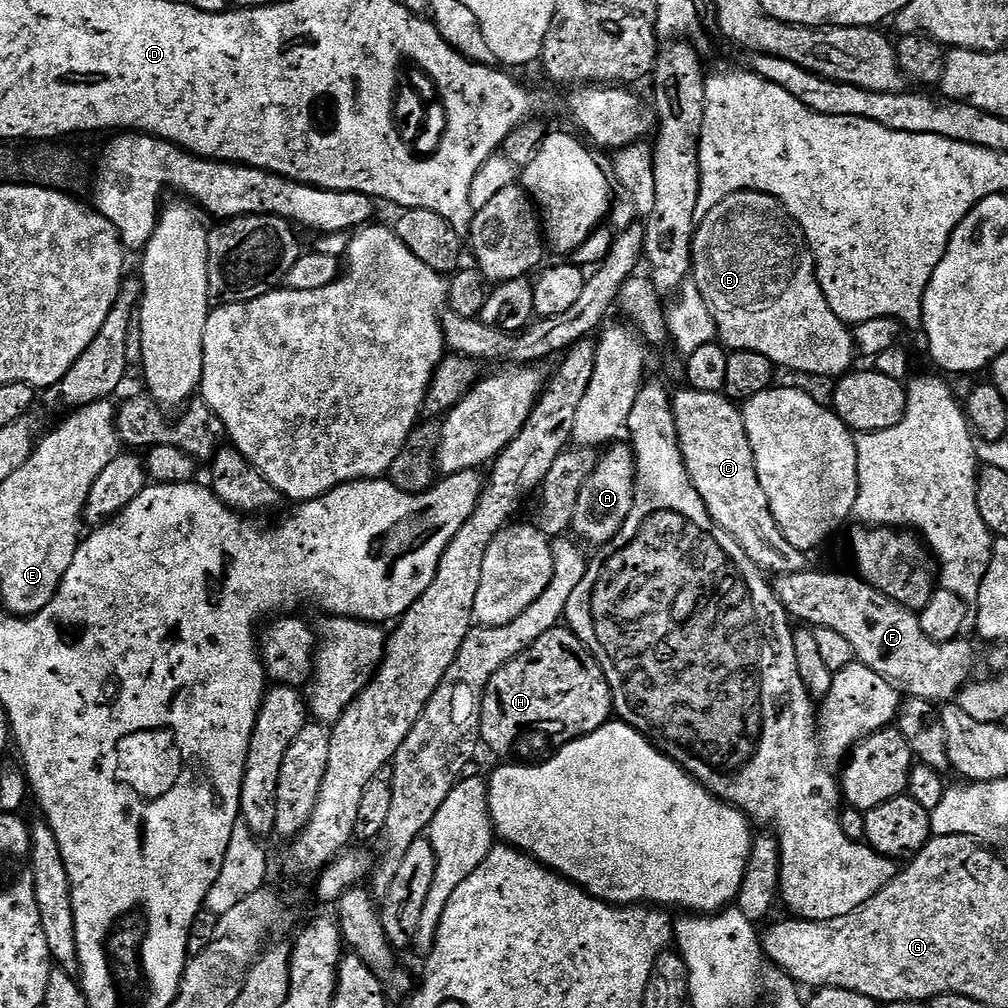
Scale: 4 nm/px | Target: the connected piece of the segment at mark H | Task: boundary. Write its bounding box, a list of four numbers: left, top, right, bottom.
[480,626,613,752]

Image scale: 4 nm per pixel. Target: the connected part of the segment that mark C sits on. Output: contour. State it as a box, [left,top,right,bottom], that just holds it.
[671,390,805,574]

